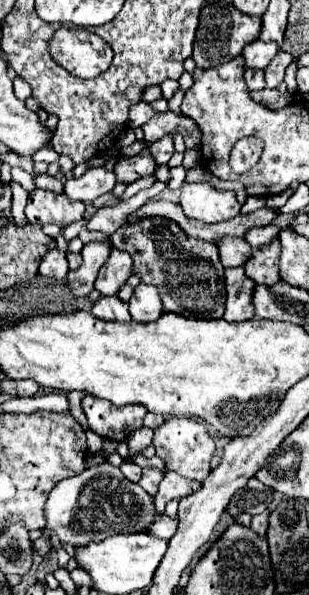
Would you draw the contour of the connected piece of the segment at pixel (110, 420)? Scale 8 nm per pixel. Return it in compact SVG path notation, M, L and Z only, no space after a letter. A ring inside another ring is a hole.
M85 394L81 400L83 410L89 420L89 428L107 440L123 440L131 432L143 426L143 416L147 414L145 406L113 406L101 398Z

